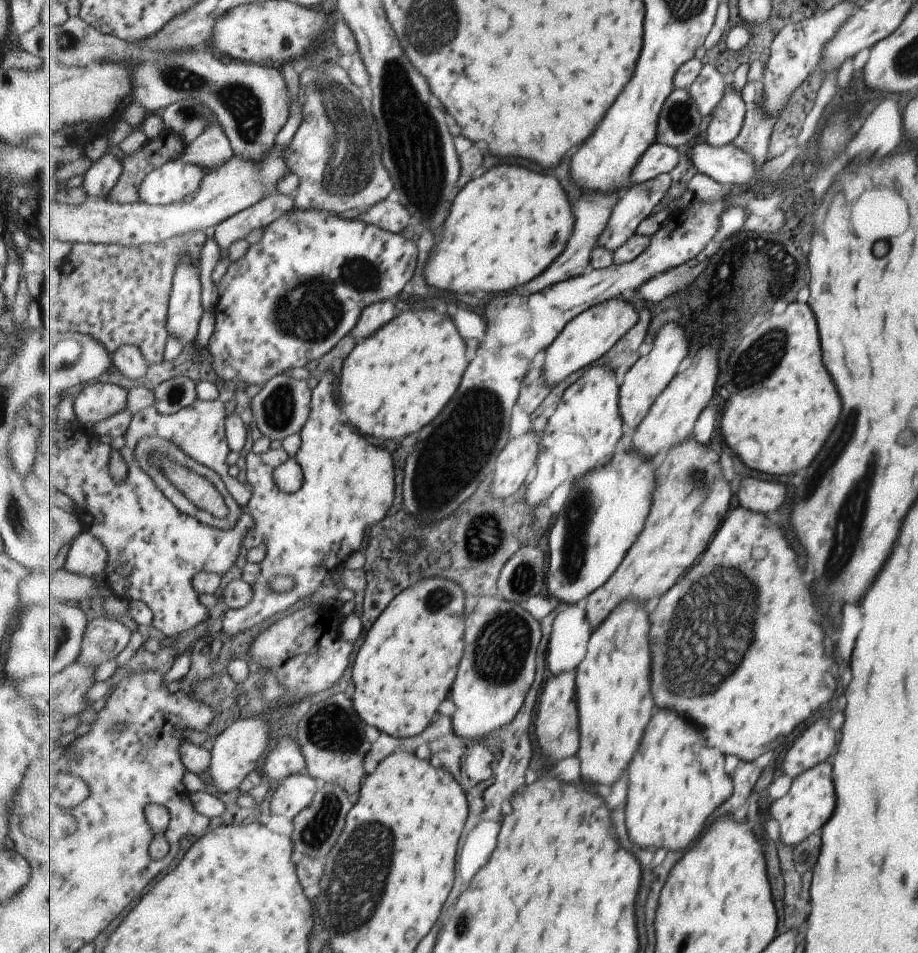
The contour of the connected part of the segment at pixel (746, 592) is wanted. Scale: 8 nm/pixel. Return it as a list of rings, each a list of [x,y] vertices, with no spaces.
[[[736,506],[731,510],[723,526],[719,528],[719,536],[715,542],[707,548],[707,554],[703,554],[701,562],[696,562],[677,584],[667,592],[667,596],[661,598],[657,610],[652,610],[652,620],[655,620],[655,630],[651,632],[651,642],[655,642],[655,700],[661,708],[675,708],[683,716],[691,718],[693,722],[699,722],[703,730],[707,730],[707,738],[711,738],[711,746],[719,746],[727,754],[735,754],[741,760],[757,760],[759,756],[774,752],[787,738],[803,724],[807,722],[807,716],[823,702],[827,702],[835,692],[835,680],[827,670],[827,646],[831,642],[825,642],[823,628],[813,620],[813,616],[819,616],[817,608],[813,606],[813,596],[807,582],[807,572],[799,564],[799,554],[787,540],[785,530],[771,522],[765,514],[751,512],[747,508]]]

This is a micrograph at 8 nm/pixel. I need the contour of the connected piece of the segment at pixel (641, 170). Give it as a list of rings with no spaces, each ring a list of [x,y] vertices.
[[[661,143],[652,144],[635,165],[632,172],[633,185],[638,185],[658,177],[663,172],[671,172],[679,164],[679,154],[675,147]]]

